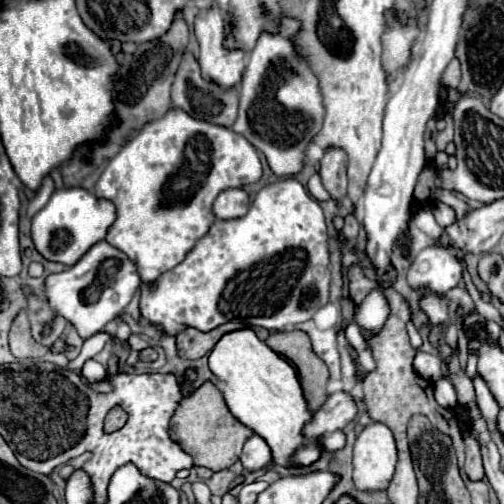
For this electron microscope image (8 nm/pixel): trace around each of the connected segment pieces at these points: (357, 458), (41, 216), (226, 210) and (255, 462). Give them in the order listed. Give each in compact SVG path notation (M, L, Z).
M383 423L367 425L353 445L353 483L361 491L385 491L393 479L397 463L397 449L393 433Z
M61 187L53 191L47 205L31 219L31 237L45 259L73 265L91 245L105 239L107 227L111 227L113 221L115 205L111 201L99 199L83 187Z
M227 189L219 193L213 203L213 213L217 219L237 219L249 209L249 195L243 189Z
M259 435L249 437L241 453L241 463L247 471L265 469L271 463L271 449L265 443L265 439L261 439Z

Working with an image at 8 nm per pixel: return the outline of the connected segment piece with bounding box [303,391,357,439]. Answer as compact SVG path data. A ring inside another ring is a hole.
M337 391L333 393L319 411L311 415L311 421L303 427L303 435L307 439L317 439L325 433L343 429L357 415L355 401L349 393Z

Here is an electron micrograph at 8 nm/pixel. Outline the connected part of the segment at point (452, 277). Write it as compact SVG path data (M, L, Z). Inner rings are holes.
M447 247L423 249L409 267L407 281L413 289L429 289L445 295L463 279L463 265Z

